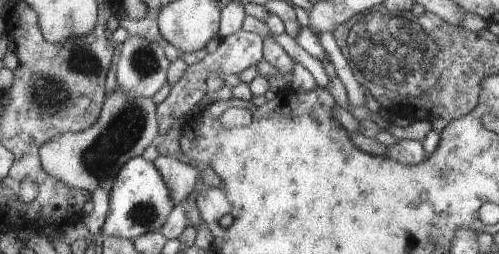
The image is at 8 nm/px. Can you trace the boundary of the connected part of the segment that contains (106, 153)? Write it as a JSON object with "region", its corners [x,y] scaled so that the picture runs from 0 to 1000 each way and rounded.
{"region":[[[232,350],[216,370],[190,492],[152,528],[130,524],[98,547],[80,583],[80,634],[98,689],[146,744],[190,748],[202,732],[220,772],[236,669],[257,630],[283,618],[287,594],[311,563],[319,520],[311,402]]]}

